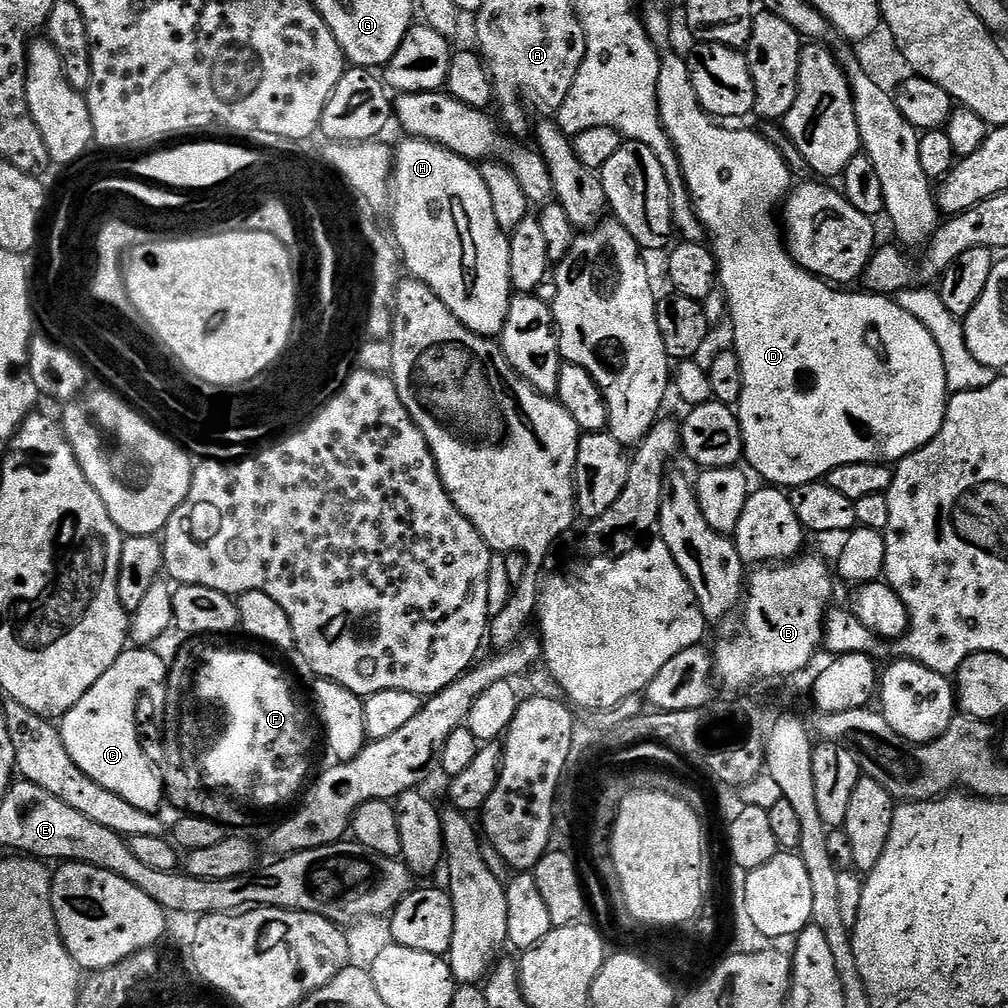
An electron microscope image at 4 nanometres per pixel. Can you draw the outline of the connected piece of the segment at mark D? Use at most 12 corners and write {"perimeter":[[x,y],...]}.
{"perimeter":[[661,55],[660,120],[742,362],[743,459],[892,466],[950,393],[930,330],[788,255],[793,169]]}

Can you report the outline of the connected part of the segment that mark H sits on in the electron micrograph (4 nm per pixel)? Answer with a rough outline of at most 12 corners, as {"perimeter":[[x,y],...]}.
{"perimeter":[[394,148],[396,247],[471,332],[504,329],[509,233],[473,161]]}

